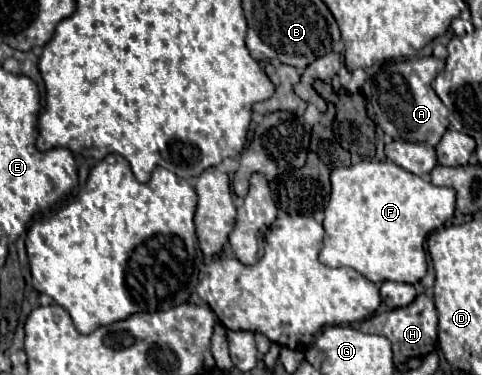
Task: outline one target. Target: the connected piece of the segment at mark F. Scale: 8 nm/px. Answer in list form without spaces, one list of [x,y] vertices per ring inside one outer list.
[[[360,161],[348,168],[334,168],[330,174],[330,202],[326,206],[324,218],[324,246],[320,250],[320,262],[328,266],[348,266],[372,280],[374,284],[382,284],[386,280],[418,284],[426,274],[426,252],[422,240],[428,238],[430,232],[442,228],[454,214],[456,192],[452,188],[434,186],[398,164],[388,161]]]

